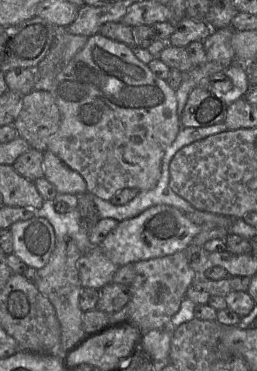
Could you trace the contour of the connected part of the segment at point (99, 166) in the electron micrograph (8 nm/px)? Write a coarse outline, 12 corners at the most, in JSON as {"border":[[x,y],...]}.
{"border":[[100,33],[61,66],[48,150],[110,201],[157,185],[176,91]]}

